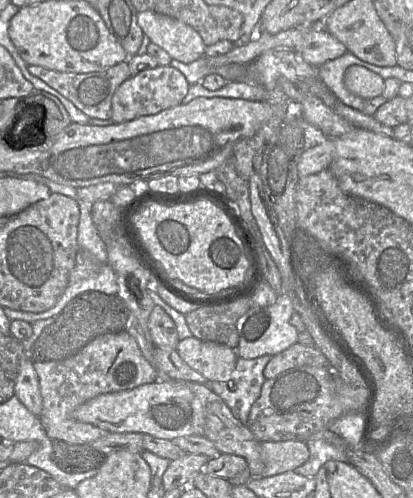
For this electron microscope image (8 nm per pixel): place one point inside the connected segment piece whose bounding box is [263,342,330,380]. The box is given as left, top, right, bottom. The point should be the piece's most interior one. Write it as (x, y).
(298, 355)

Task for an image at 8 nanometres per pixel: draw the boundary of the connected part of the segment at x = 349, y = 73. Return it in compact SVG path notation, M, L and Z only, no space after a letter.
M358 65L346 69L343 82L350 93L365 100L377 97L384 91L384 79Z

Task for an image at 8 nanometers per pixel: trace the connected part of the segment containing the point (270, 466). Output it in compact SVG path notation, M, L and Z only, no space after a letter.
M303 441L261 442L260 453L264 464L261 477L294 471L309 459L309 450Z

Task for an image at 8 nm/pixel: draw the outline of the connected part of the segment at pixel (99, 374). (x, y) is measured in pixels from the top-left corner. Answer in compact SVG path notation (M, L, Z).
M125 330L101 335L75 355L64 360L34 362L42 397L39 420L47 436L73 444L90 444L108 431L73 418L74 410L88 400L106 393L132 390L156 381L156 369L142 355L136 340Z

